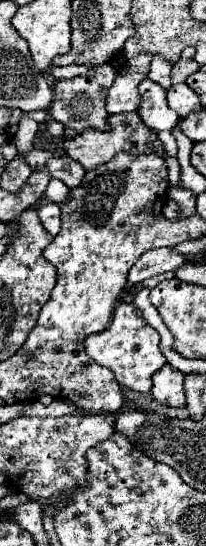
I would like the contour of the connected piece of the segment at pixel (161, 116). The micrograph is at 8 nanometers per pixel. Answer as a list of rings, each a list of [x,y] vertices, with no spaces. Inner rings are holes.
[[[143,79],[139,83],[139,95],[141,95],[141,105],[137,109],[137,113],[141,115],[143,123],[155,131],[161,129],[171,129],[173,125],[177,125],[179,117],[175,117],[175,111],[171,111],[167,107],[165,101],[165,89],[151,81],[151,79]]]

